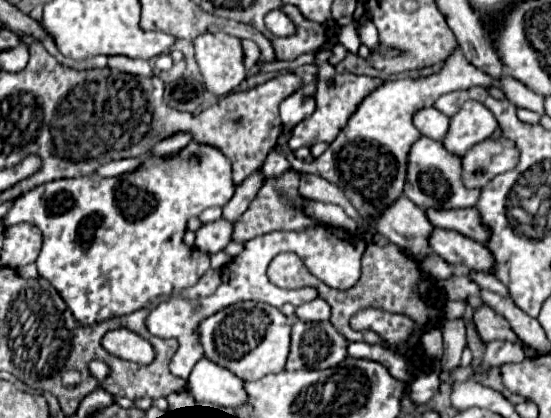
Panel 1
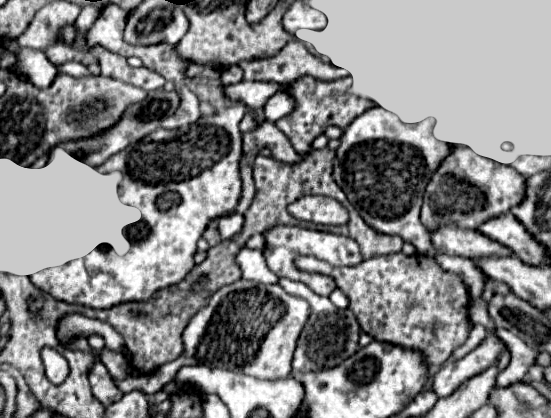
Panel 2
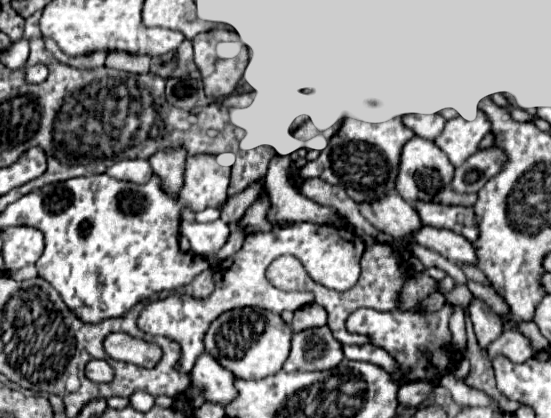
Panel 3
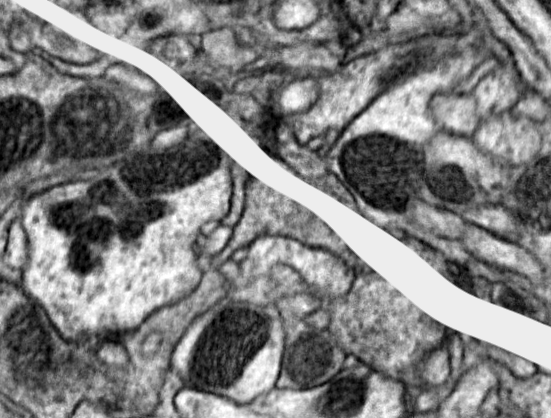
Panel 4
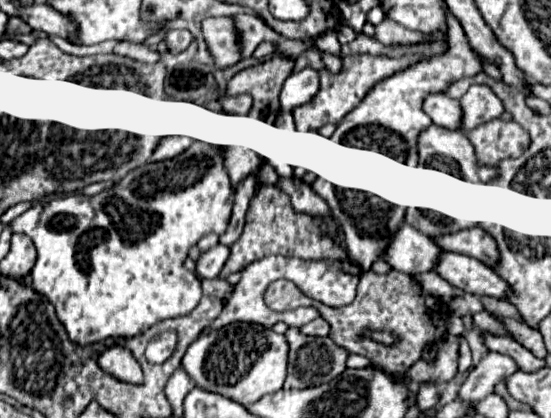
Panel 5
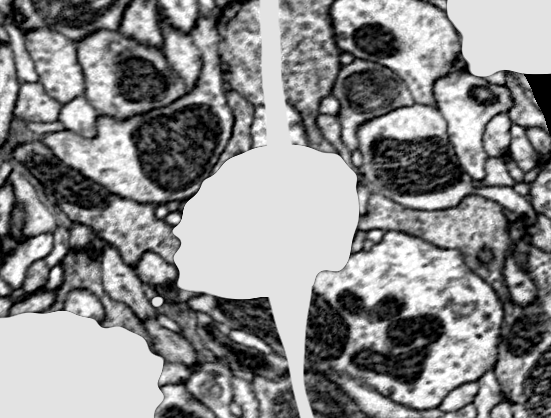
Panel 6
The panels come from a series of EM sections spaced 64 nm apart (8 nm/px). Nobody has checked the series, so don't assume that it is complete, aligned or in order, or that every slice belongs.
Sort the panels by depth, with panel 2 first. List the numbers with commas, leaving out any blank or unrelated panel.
2, 6, 4, 5, 1, 3

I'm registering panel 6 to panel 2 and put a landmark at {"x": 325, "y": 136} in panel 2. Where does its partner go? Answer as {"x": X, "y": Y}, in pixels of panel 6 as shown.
{"x": 163, "y": 217}

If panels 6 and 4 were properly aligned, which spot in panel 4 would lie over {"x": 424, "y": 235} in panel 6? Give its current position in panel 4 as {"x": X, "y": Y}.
{"x": 168, "y": 306}

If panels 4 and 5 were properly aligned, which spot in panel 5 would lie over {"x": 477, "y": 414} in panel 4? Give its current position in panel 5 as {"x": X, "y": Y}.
{"x": 485, "y": 408}

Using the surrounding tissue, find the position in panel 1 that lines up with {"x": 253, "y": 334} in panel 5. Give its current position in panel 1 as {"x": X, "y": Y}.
{"x": 259, "y": 309}

